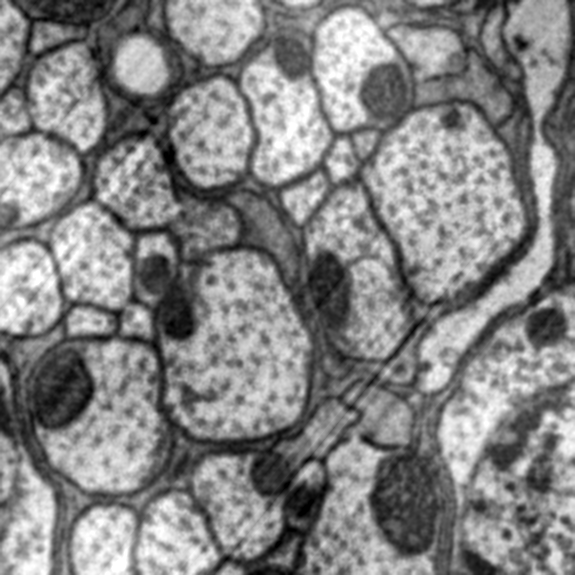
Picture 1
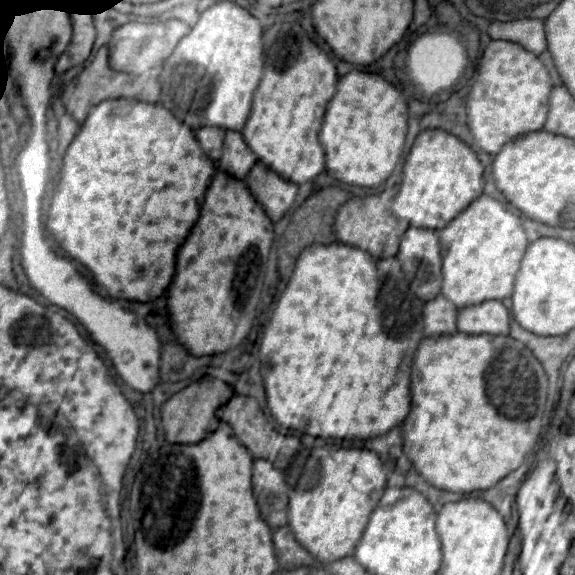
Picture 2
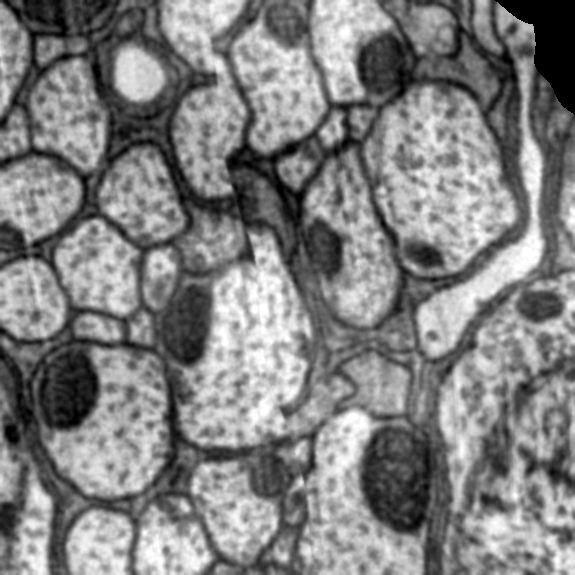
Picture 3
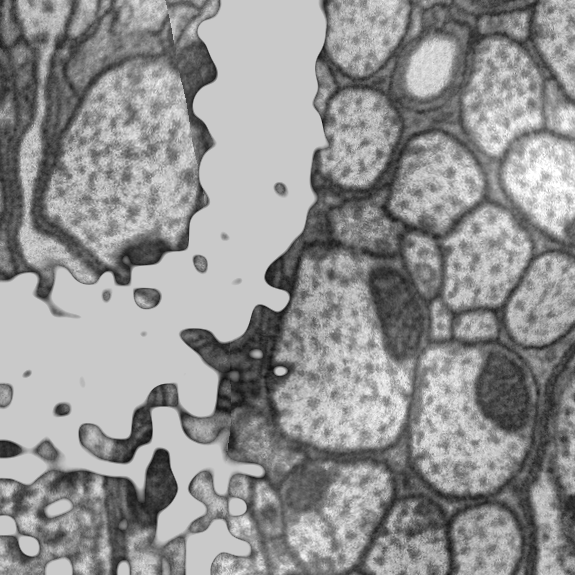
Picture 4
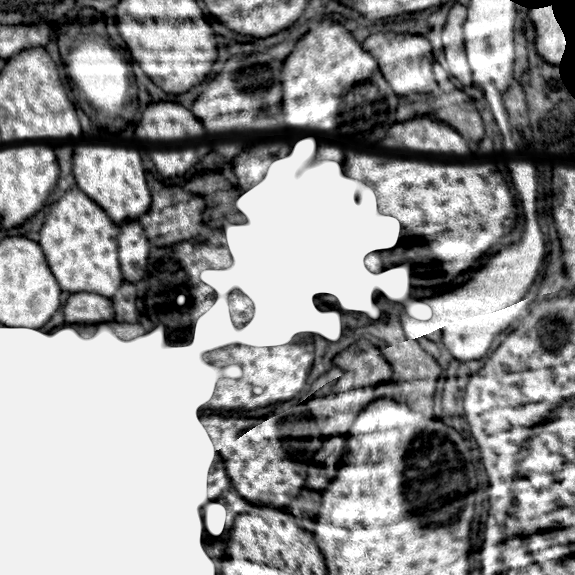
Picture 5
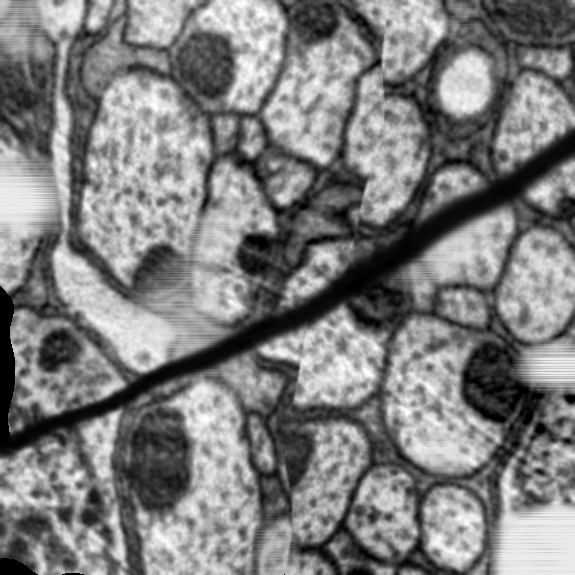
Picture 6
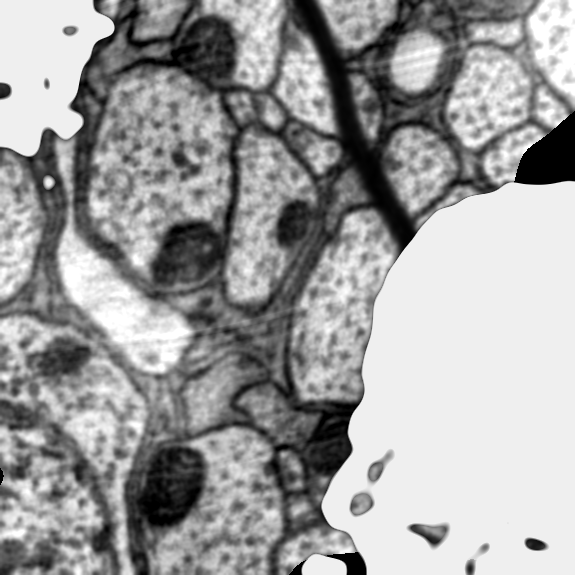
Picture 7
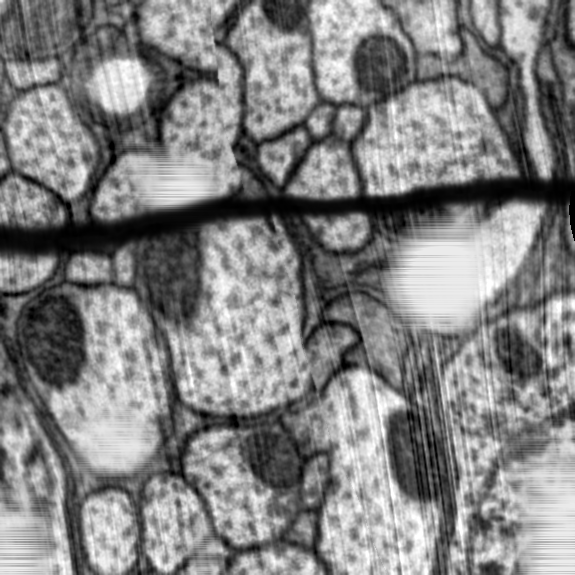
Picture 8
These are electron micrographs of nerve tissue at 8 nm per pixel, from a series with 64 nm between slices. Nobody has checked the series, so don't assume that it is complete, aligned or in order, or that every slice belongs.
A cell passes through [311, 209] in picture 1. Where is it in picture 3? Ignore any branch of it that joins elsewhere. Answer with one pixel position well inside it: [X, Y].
[294, 168]

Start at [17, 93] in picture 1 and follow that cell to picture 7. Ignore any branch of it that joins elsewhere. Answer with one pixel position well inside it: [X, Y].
[548, 112]

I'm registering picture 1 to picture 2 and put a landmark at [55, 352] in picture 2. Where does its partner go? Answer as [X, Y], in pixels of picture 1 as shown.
[519, 352]

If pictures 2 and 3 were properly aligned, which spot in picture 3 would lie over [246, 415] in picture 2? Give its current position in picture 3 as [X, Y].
[325, 396]

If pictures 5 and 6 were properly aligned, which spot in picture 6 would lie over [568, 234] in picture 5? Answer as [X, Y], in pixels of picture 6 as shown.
[26, 246]

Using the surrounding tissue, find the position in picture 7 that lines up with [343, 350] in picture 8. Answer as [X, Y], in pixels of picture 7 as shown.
[248, 409]

